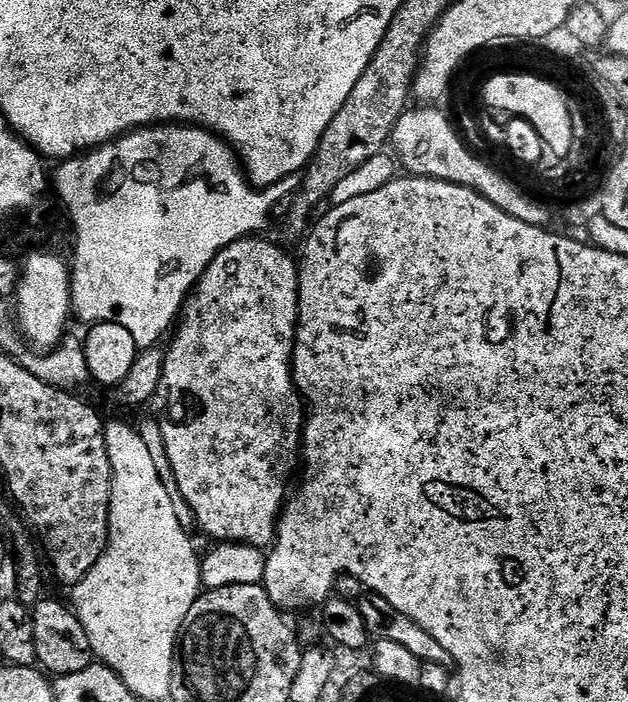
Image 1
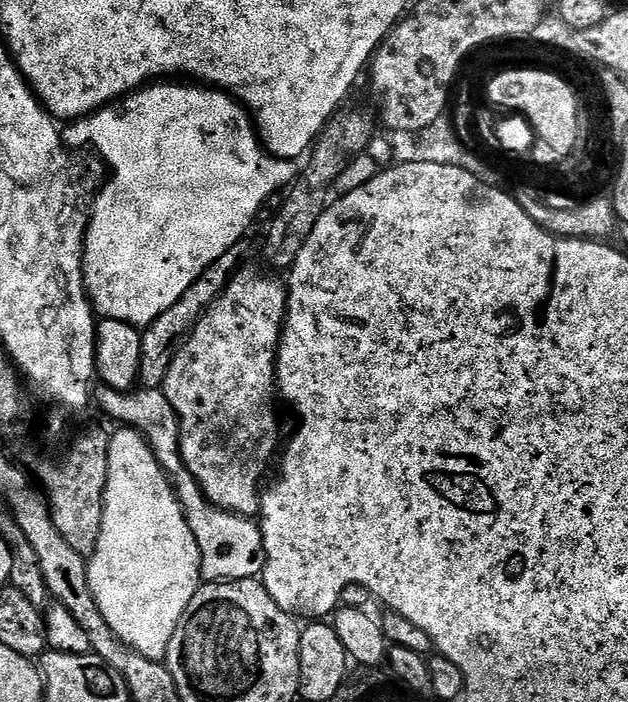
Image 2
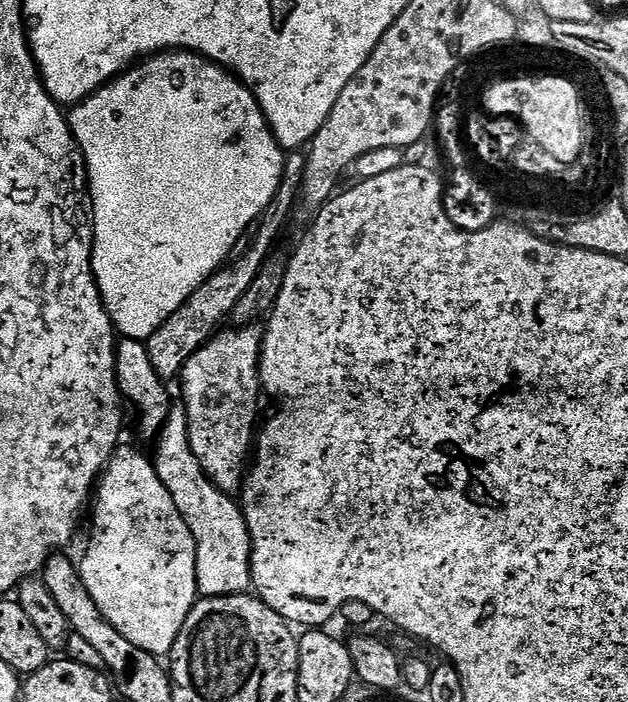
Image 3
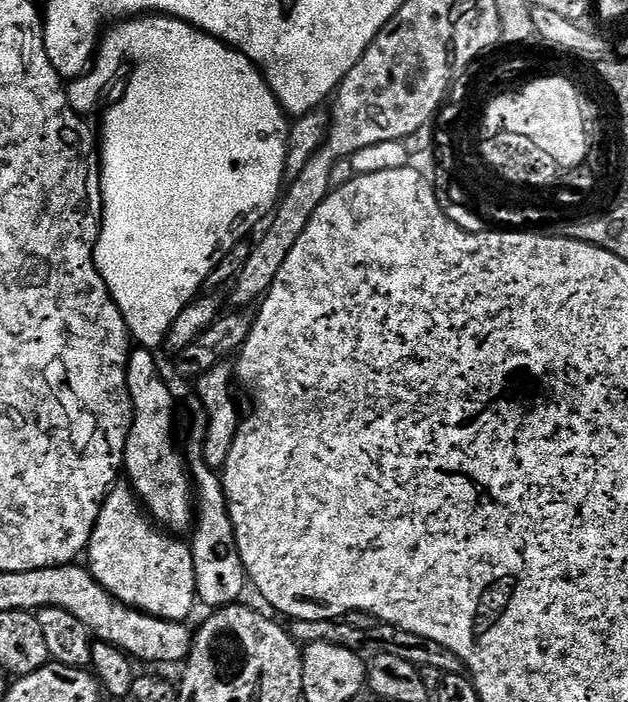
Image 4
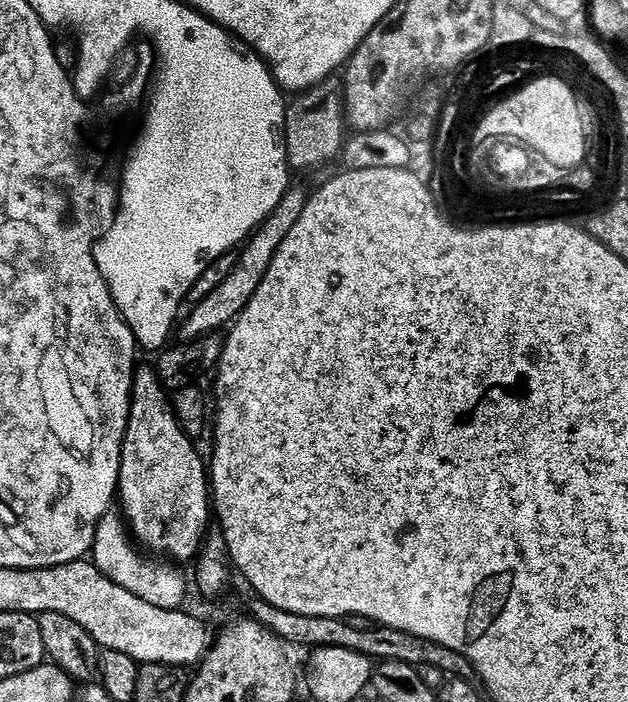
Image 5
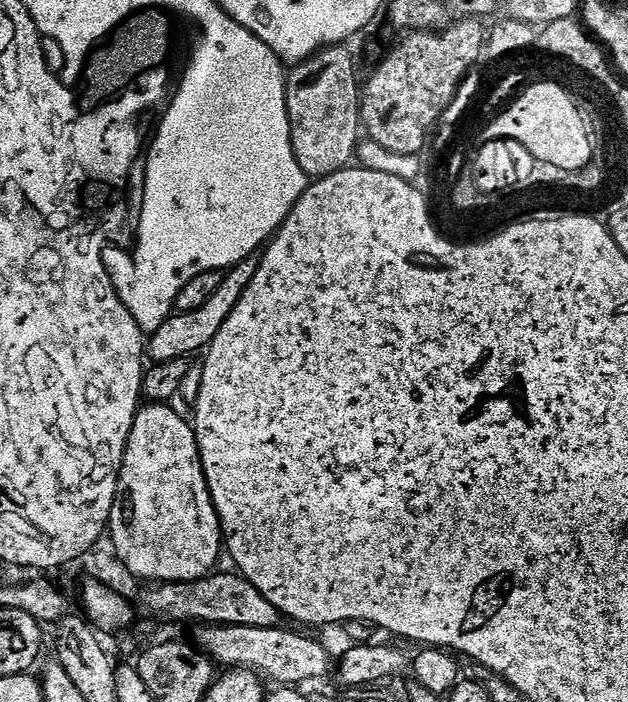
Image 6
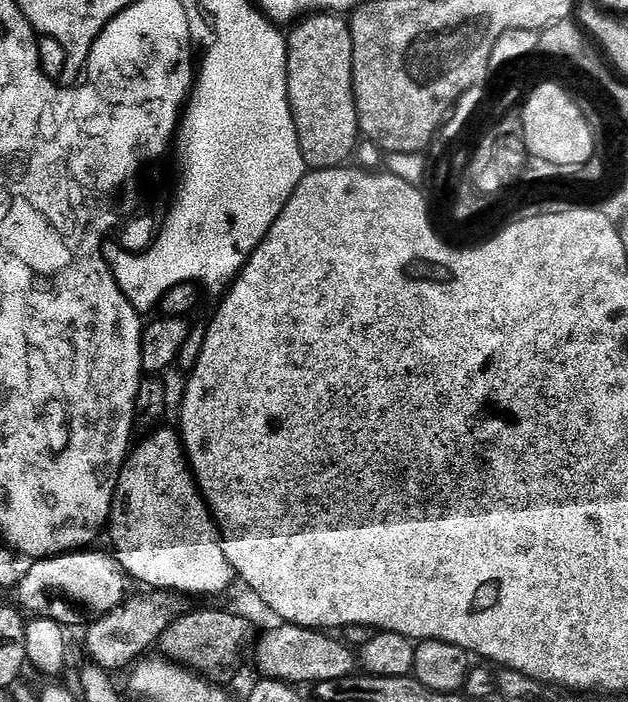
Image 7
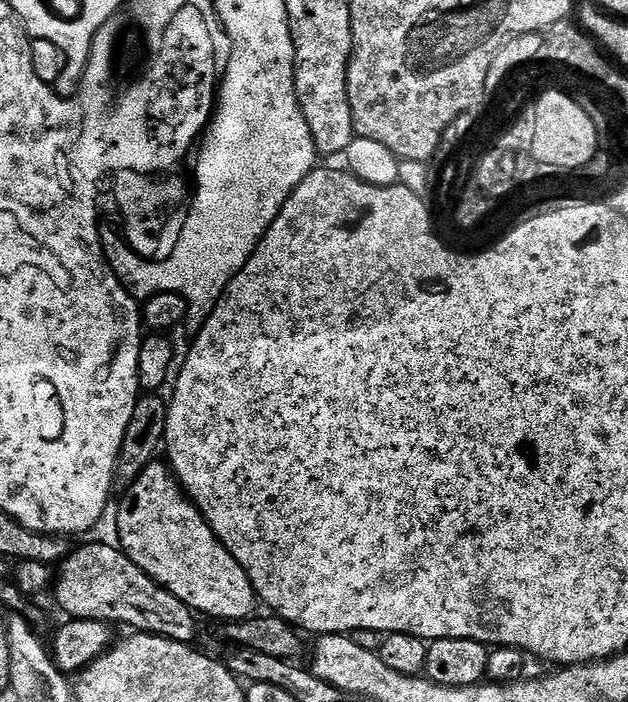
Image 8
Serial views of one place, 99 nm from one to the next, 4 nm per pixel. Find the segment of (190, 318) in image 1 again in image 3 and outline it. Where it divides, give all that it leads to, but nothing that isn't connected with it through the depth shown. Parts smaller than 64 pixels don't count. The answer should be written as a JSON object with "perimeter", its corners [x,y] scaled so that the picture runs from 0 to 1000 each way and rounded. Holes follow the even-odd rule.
{"perimeter":[[[358,466],[306,506],[283,537],[309,652],[315,652],[333,681],[365,704],[384,699],[411,621],[408,580],[417,566],[414,494],[419,486],[420,474],[412,466]]]}

